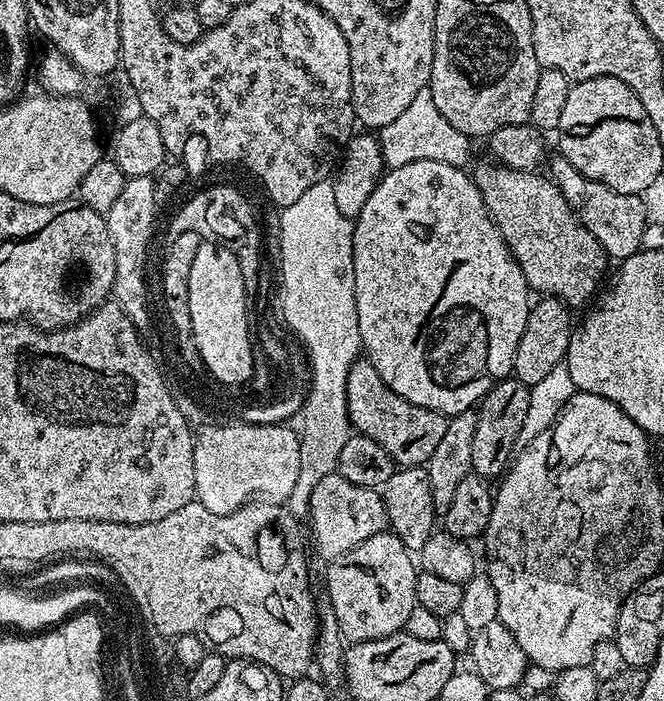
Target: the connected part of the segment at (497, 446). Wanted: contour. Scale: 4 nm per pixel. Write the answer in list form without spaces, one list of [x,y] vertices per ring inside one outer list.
[[[509,378],[494,385],[484,395],[476,412],[476,429],[474,430],[474,454],[472,455],[472,472],[485,478],[500,478],[505,475],[517,447],[516,439],[522,430],[523,416],[526,414],[529,385]]]

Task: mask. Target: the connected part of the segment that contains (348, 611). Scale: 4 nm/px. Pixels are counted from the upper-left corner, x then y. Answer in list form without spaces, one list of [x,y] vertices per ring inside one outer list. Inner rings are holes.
[[[385,530],[366,538],[354,550],[335,557],[328,568],[328,600],[334,610],[334,618],[340,627],[340,634],[352,644],[370,642],[374,638],[386,638],[395,632],[403,632],[410,618],[410,610],[418,607],[416,603],[416,578],[418,564],[413,553],[399,540],[396,533]]]

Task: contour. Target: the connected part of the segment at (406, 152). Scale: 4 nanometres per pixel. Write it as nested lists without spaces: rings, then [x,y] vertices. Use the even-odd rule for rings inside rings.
[[[431,87],[418,90],[417,97],[402,110],[402,115],[379,129],[378,139],[383,163],[388,168],[404,166],[407,162],[438,161],[465,167],[470,156],[471,139],[446,121],[434,103]]]

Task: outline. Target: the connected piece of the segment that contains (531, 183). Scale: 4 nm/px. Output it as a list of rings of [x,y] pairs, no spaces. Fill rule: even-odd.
[[[489,163],[474,172],[474,179],[488,216],[498,226],[512,257],[520,265],[529,289],[548,298],[563,300],[572,310],[579,304],[587,305],[597,295],[604,267],[610,264],[598,238],[580,224],[556,183],[547,175]]]

